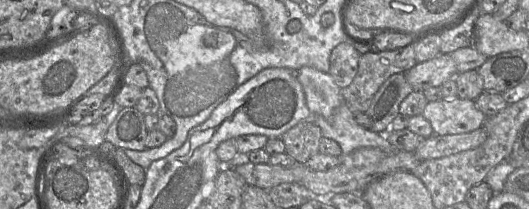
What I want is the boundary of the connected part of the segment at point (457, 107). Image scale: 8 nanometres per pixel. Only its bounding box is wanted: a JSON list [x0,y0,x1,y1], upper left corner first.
[422,97,487,135]

